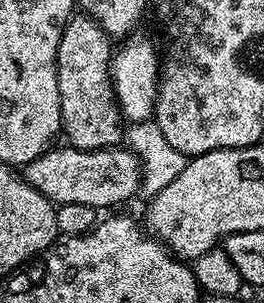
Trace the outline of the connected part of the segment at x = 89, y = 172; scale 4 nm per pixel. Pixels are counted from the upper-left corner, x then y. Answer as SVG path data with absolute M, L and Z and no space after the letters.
M68 145L54 146L52 149L43 152L35 161L24 164L23 177L43 197L47 197L54 205L66 203L67 205L91 205L98 209L117 209L120 203L125 203L141 189L141 162L134 151L130 151L128 146L118 145L107 149L95 149L94 151L84 151L78 147Z

